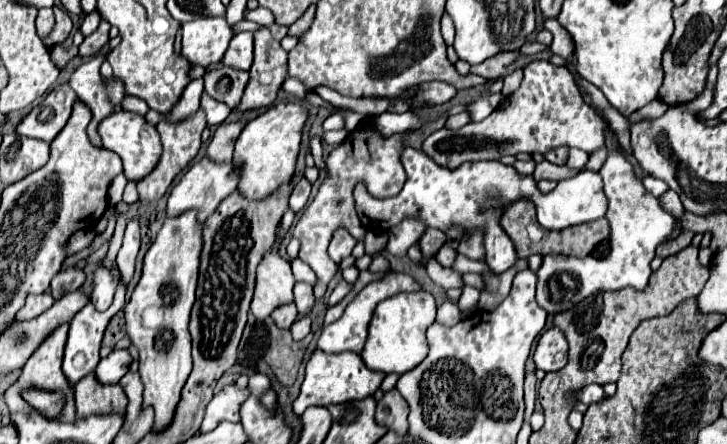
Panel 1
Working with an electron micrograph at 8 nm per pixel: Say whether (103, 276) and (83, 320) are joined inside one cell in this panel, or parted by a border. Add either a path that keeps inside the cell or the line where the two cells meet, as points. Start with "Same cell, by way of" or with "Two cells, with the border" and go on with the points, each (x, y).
Two cells, with the border (89, 302), (92, 302), (98, 311), (105, 311), (114, 300), (121, 277)

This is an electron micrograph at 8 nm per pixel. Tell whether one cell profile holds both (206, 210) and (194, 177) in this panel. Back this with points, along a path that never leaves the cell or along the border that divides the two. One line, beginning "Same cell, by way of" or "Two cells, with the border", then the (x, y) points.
Same cell, by way of (209, 199)

